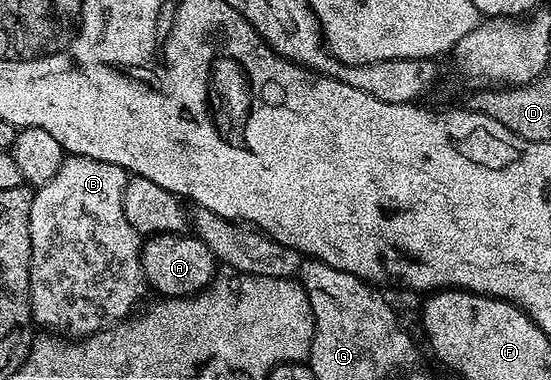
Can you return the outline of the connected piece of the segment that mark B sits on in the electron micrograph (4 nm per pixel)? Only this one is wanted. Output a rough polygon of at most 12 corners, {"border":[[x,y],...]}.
{"border":[[67,155],[30,211],[30,315],[66,338],[148,292],[126,169]]}

